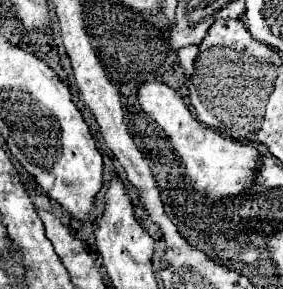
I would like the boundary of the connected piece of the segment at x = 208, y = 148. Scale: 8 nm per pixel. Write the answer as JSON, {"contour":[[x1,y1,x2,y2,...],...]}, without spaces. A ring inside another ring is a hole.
{"contour":[[160,82,140,84,138,86,138,102,140,102,140,108,146,114,150,114,162,126,162,130,170,136,172,146,178,152,178,156,186,168,186,176,190,178,192,186,198,192,214,196,214,200,226,198,226,194,250,196,250,188,256,186,254,178,252,178,252,174,254,174,252,171,260,157,256,144,226,138,220,132,200,124,190,114,188,106,180,98,180,94,176,94,166,84,160,84]]}

